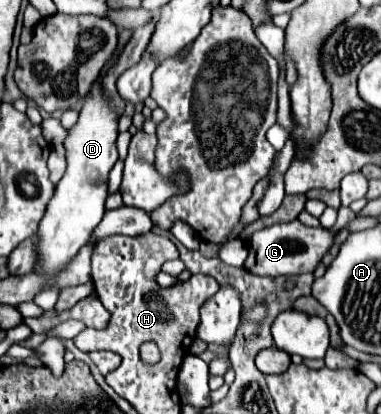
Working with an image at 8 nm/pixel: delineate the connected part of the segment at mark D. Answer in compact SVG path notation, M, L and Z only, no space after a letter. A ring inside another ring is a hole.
M99 77L95 81L95 87L91 95L85 97L83 109L79 113L77 125L69 131L69 137L65 141L67 149L67 173L63 179L57 183L55 195L47 205L45 217L39 223L37 229L37 243L35 243L35 253L37 253L37 265L35 271L45 279L41 291L35 295L33 303L39 305L43 311L51 311L59 299L59 287L51 283L51 279L67 267L79 249L89 243L93 227L101 221L105 213L105 199L107 199L107 175L111 167L117 161L117 115L107 107L105 95L103 95L103 85Z

